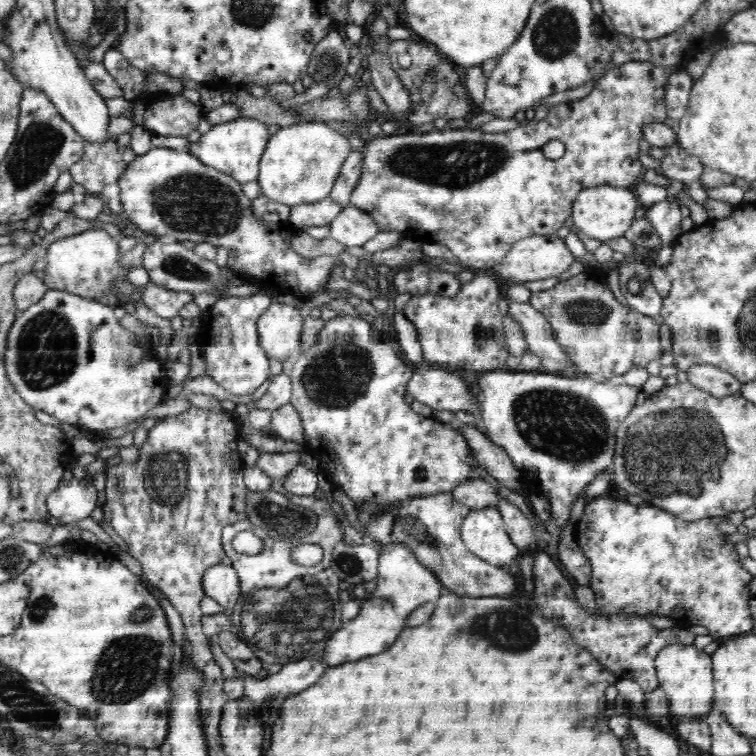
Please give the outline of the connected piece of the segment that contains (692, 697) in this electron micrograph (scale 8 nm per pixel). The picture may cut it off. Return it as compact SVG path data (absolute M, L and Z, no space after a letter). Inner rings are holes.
M672 643L656 655L655 667L659 686L668 697L670 715L682 720L705 720L714 707L714 679L711 655L692 645Z

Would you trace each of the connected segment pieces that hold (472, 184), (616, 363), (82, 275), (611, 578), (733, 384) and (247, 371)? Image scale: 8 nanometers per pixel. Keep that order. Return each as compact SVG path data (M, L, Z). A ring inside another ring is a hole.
M631 60L604 73L604 76L597 80L594 88L587 96L561 102L556 106L549 106L549 113L543 120L531 120L526 126L518 125L518 128L508 130L508 132L487 133L476 128L464 130L462 128L452 129L447 127L441 131L428 128L426 130L403 130L401 133L392 135L374 136L363 147L361 179L357 180L349 202L352 206L358 207L361 211L366 211L372 216L381 232L398 232L404 240L412 240L421 245L432 243L444 245L452 251L455 260L459 261L464 268L482 268L492 271L495 264L502 262L504 256L507 256L518 240L533 235L551 236L556 234L558 229L564 227L564 221L566 218L570 218L575 196L583 190L583 187L608 185L610 187L624 186L628 189L628 186L640 182L640 176L642 176L644 168L638 160L638 140L642 140L642 126L646 126L648 123L663 123L663 120L668 117L664 104L664 93L670 75L671 72L660 65L652 64L647 60ZM549 140L560 140L565 144L565 153L561 158L552 160L542 154L542 148L545 144L548 144Z
M578 274L546 291L532 291L529 304L550 323L556 342L564 348L571 373L604 380L623 376L632 368L645 368L660 359L660 320L630 310L614 298L612 290L594 276Z
M89 229L75 236L56 240L48 246L41 275L49 289L70 292L108 306L118 302L116 279L128 278L128 269L120 265L118 239L113 239L104 229Z
M599 496L588 501L575 530L578 546L591 564L589 582L598 602L597 614L664 614L662 618L670 618L674 625L706 626L714 641L754 630L749 604L753 576L738 564L738 551L732 543L722 542L710 517L688 522L652 505L634 506Z
M698 364L690 368L687 374L688 381L696 385L696 388L709 392L716 398L740 393L742 384L740 380L710 364Z
M261 290L258 294L244 298L220 298L201 315L199 349L206 359L206 372L229 393L238 396L252 394L258 386L271 378L270 359L260 346L257 322L272 305L274 296L272 290Z

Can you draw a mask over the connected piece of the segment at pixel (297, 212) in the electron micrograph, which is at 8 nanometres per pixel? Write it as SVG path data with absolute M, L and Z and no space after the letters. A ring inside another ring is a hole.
M328 196L315 203L302 203L290 207L288 220L298 230L330 225L331 220L334 220L344 207L332 196Z

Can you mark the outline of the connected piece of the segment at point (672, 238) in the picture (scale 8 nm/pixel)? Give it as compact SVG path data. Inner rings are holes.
M662 201L646 207L645 217L660 237L660 247L672 246L681 232L682 214L678 202Z

